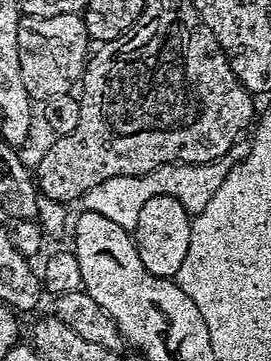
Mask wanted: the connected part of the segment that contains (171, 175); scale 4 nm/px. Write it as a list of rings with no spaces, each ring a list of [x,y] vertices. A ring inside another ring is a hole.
[[[239,141],[230,152],[220,157],[214,163],[169,163],[167,167],[157,167],[146,175],[121,175],[120,177],[108,177],[108,181],[100,181],[88,189],[88,193],[82,196],[80,203],[87,211],[95,211],[108,221],[116,221],[125,231],[133,232],[134,227],[140,221],[140,209],[144,209],[144,201],[152,201],[157,195],[171,195],[180,200],[186,210],[197,213],[212,201],[212,193],[224,185],[224,179],[228,173],[250,152],[250,143]]]

